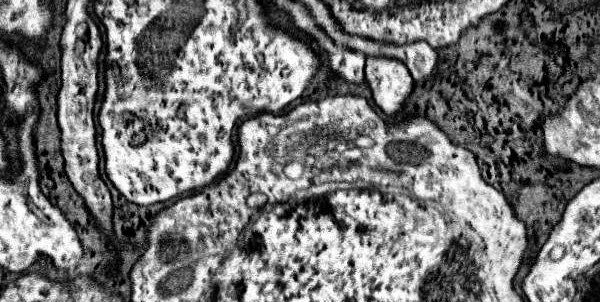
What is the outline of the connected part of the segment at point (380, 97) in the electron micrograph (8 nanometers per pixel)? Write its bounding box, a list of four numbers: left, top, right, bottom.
[366,57,414,115]

